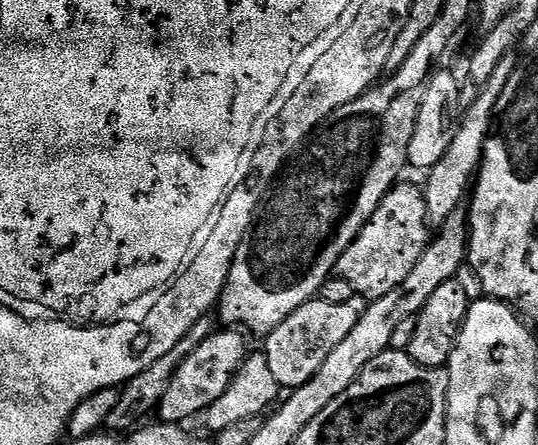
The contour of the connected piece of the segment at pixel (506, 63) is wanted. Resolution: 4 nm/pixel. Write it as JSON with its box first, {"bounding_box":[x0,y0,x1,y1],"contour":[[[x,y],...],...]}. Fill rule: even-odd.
{"bounding_box":[423,55,518,226],"contour":[[[510,55],[498,62],[498,70],[490,74],[490,82],[486,82],[486,86],[475,93],[476,101],[469,108],[467,105],[456,129],[454,142],[450,142],[450,150],[446,150],[446,154],[442,154],[442,162],[435,164],[427,173],[428,184],[425,183],[423,189],[429,225],[443,226],[449,218],[461,211],[484,159],[484,144],[494,124],[496,103],[502,90],[506,90],[506,82],[510,82],[510,74],[518,66],[516,59],[515,55]]]}

